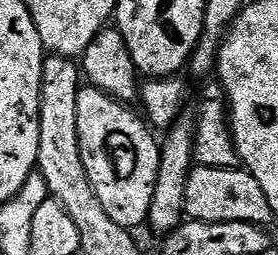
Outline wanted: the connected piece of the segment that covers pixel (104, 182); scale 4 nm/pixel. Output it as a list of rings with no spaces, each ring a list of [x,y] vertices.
[[[94,88],[80,89],[77,96],[77,136],[81,144],[81,160],[93,184],[93,192],[97,192],[101,208],[109,212],[109,217],[114,222],[128,228],[136,228],[135,226],[147,222],[147,213],[153,200],[153,188],[157,184],[160,143],[154,138],[156,135],[149,129],[148,123],[138,113],[135,115],[131,109],[130,105],[118,102],[105,92]]]

